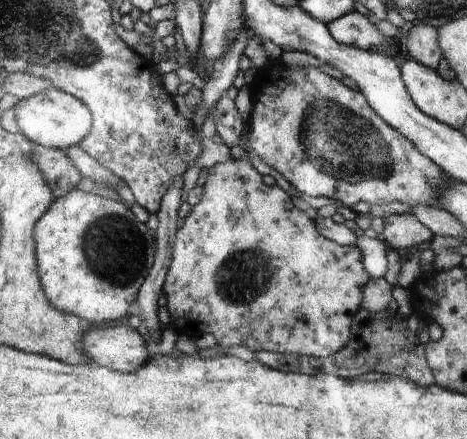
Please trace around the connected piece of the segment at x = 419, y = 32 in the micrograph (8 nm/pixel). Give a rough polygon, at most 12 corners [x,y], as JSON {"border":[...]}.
{"border":[[414,24],[403,40],[417,63],[436,69],[439,31]]}

